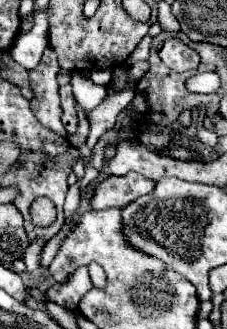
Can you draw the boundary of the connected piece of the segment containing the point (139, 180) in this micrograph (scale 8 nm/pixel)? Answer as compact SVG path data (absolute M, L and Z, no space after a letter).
M137 172L125 176L107 176L101 180L91 194L91 208L105 210L111 206L123 208L125 204L137 200L143 194L149 194L155 188L155 180L149 180Z

